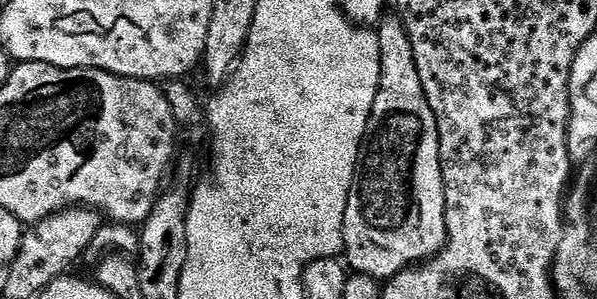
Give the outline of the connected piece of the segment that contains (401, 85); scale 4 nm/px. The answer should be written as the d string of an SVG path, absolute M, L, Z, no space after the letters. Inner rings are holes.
M397 16L383 17L376 30L380 44L380 84L376 92L376 100L372 104L370 119L366 125L366 135L362 137L362 149L358 152L358 167L354 170L354 183L348 196L348 204L344 212L344 232L342 233L342 249L344 262L355 274L363 274L369 278L389 280L400 272L409 270L431 258L446 245L446 189L444 176L440 168L440 140L436 128L436 116L432 116L432 108L428 108L428 100L424 96L424 84L420 84L420 72L416 72L416 56L412 56L412 44L408 40L406 27Z

